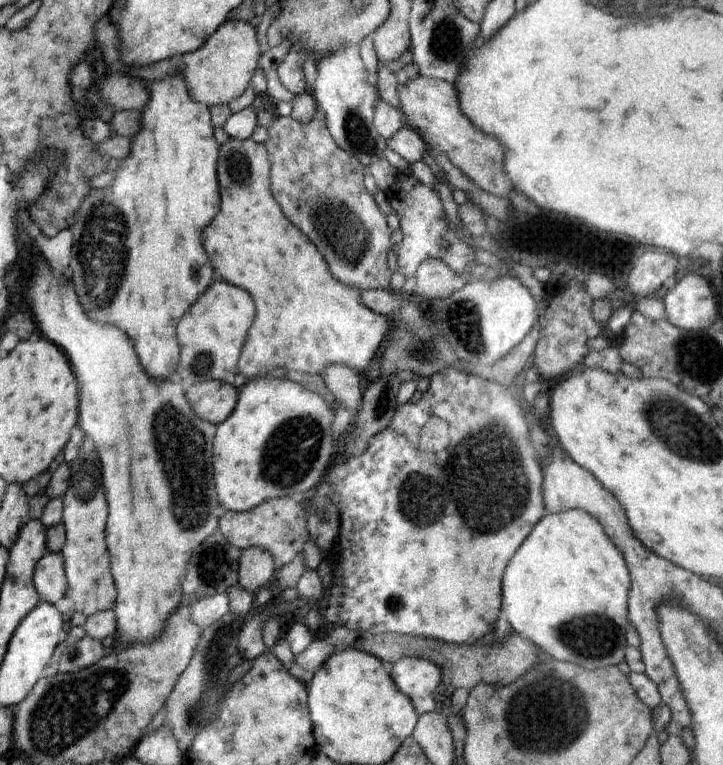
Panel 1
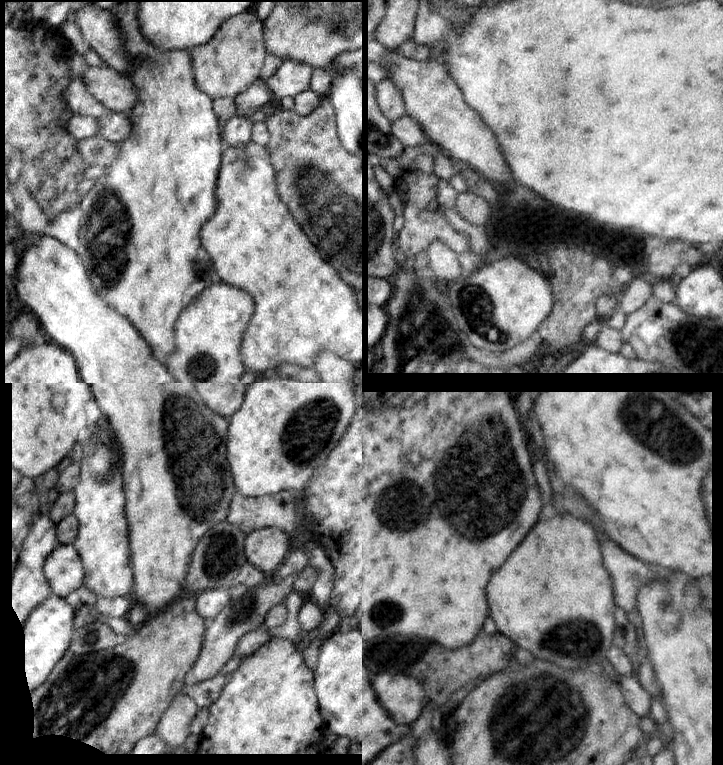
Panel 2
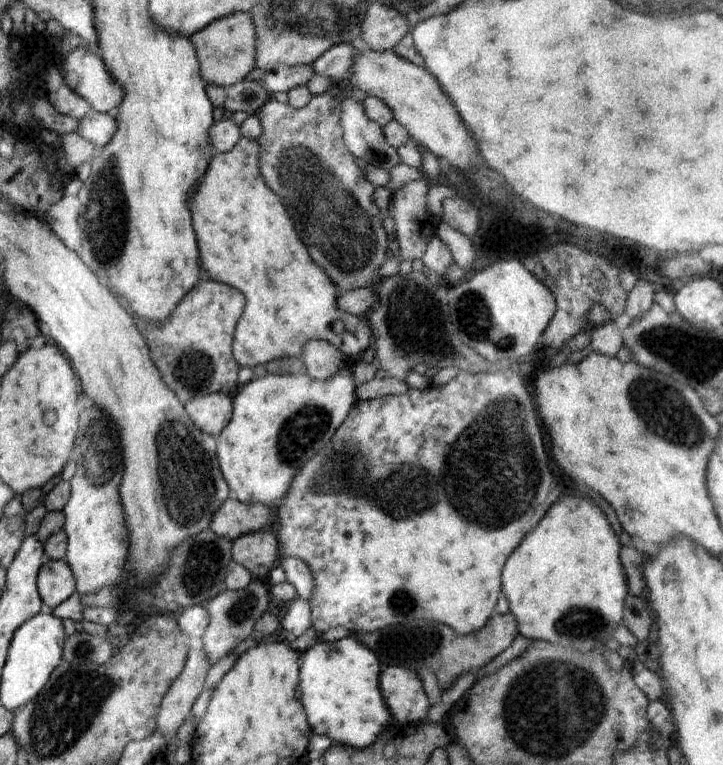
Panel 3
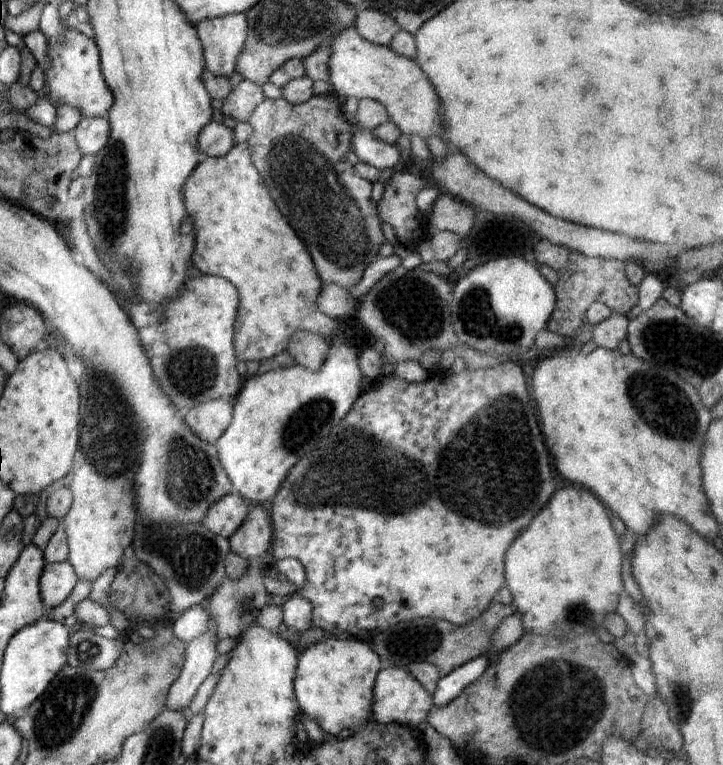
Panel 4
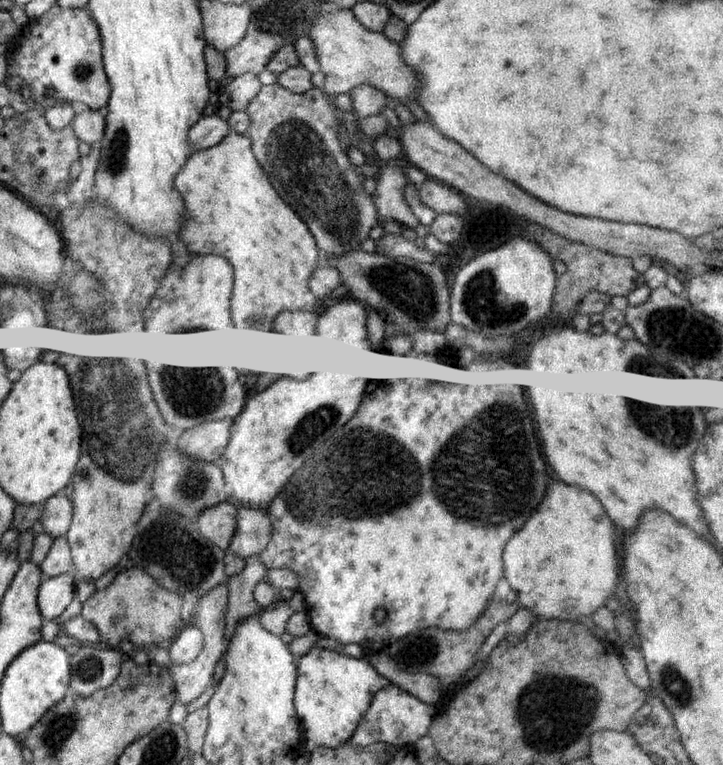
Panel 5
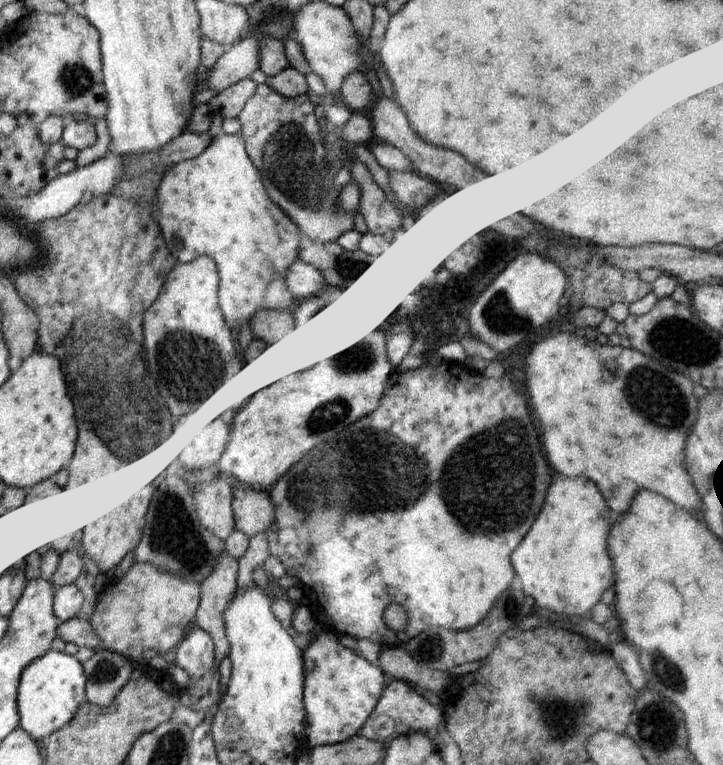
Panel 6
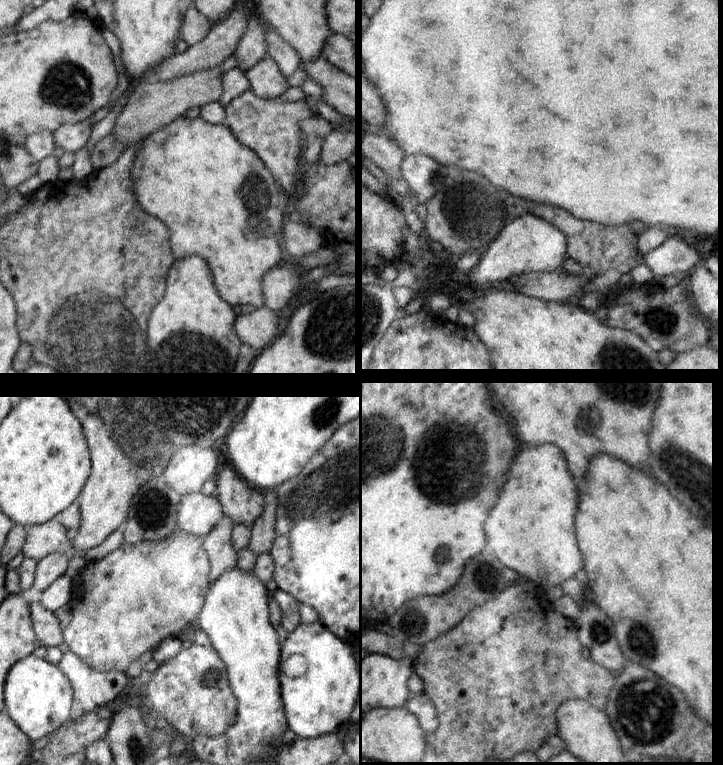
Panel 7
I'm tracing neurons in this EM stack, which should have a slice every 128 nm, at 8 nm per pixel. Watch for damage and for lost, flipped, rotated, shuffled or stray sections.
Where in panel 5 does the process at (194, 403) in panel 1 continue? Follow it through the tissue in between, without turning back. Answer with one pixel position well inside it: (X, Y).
(206, 443)

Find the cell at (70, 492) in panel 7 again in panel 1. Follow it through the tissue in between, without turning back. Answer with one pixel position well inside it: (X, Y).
(31, 400)

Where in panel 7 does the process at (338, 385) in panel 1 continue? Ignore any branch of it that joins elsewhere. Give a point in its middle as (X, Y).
(260, 327)

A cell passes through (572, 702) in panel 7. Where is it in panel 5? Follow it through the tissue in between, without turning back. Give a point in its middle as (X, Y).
(625, 764)

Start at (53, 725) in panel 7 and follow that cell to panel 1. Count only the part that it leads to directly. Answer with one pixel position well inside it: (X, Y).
(36, 642)

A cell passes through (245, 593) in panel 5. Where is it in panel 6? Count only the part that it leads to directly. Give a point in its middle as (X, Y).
(259, 551)

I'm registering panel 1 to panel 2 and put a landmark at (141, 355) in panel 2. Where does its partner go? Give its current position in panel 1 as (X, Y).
(137, 354)

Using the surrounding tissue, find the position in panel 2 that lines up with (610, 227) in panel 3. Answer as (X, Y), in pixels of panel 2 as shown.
(616, 217)

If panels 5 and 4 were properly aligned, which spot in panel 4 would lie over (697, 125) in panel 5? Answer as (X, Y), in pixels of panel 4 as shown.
(696, 137)

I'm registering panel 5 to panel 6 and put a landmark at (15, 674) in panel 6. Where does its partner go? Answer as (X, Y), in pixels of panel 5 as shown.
(0, 671)

